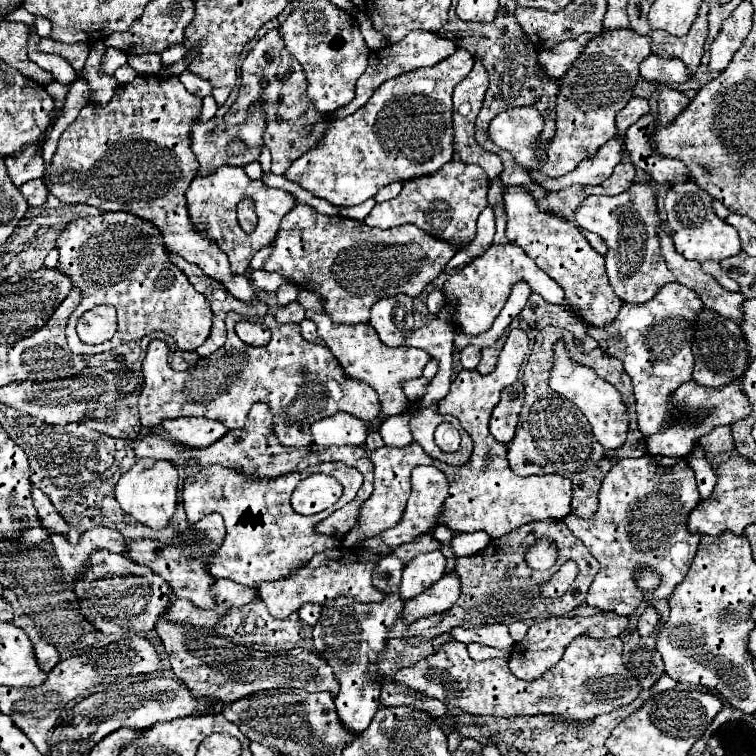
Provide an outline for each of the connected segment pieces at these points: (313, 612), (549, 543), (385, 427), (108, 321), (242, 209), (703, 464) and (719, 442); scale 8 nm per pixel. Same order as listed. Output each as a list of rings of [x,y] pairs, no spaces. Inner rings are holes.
[[[304,605],[304,607],[300,607],[300,611],[298,611],[298,615],[300,615],[300,619],[304,621],[304,623],[308,623],[308,625],[314,625],[316,623],[316,619],[318,619],[318,615],[320,615],[320,605]]]
[[[538,537],[525,559],[528,567],[532,567],[532,569],[550,569],[558,559],[558,549],[552,539]]]
[[[400,413],[400,415],[384,419],[384,423],[380,427],[380,435],[382,435],[384,443],[390,445],[390,447],[410,445],[412,443],[412,435],[410,435],[410,429],[408,429],[408,417],[404,417]]]
[[[98,305],[78,321],[78,335],[88,345],[98,345],[116,333],[116,311],[110,305]]]
[[[242,199],[237,205],[237,219],[244,233],[252,233],[258,225],[258,217],[254,211],[254,201],[252,199]]]
[[[688,455],[688,465],[690,469],[694,471],[696,475],[696,483],[698,483],[698,491],[700,491],[700,497],[708,497],[716,485],[716,473],[714,473],[714,467],[708,463],[706,457],[694,457],[694,455]]]
[[[720,425],[714,427],[710,433],[700,437],[700,443],[696,443],[700,449],[704,449],[704,453],[710,455],[722,455],[734,449],[734,437],[732,437],[732,429],[730,425]]]

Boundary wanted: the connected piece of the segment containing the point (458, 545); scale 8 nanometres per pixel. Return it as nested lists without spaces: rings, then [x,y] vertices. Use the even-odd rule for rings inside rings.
[[[476,531],[476,533],[456,533],[456,537],[452,539],[452,549],[456,555],[474,555],[478,551],[482,551],[488,545],[490,537],[484,531]]]

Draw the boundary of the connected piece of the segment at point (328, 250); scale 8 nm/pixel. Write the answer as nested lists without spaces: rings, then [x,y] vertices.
[[[298,203],[280,223],[276,241],[272,245],[272,255],[264,263],[264,271],[274,271],[292,281],[302,289],[310,289],[320,293],[326,299],[326,313],[334,323],[368,323],[370,309],[376,301],[384,297],[392,297],[398,293],[410,295],[416,299],[446,267],[446,263],[456,255],[456,247],[446,241],[434,239],[416,225],[400,225],[394,229],[372,229],[362,221],[344,219],[344,217],[328,217],[318,213],[310,205]]]

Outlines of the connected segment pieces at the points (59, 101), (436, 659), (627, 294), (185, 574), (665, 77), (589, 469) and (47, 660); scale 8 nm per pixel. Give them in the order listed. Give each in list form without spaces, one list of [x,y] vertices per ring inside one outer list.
[[[52,81],[50,85],[46,85],[46,91],[48,95],[52,95],[52,99],[56,101],[56,111],[52,113],[52,123],[48,129],[52,129],[52,125],[56,123],[56,119],[62,115],[62,107],[64,107],[64,101],[66,101],[66,95],[70,91],[70,85],[62,85],[58,81]]]
[[[590,637],[574,639],[562,659],[534,681],[516,679],[508,669],[506,659],[474,661],[470,659],[464,643],[450,641],[442,645],[438,653],[418,661],[414,667],[398,671],[394,681],[408,685],[422,695],[446,701],[448,707],[470,715],[516,717],[550,713],[572,721],[590,721],[596,715],[630,705],[640,693],[640,685],[622,663],[620,637],[600,641]]]
[[[634,183],[630,191],[616,197],[588,197],[576,209],[578,227],[600,235],[606,245],[606,275],[614,293],[624,303],[646,303],[660,287],[676,281],[660,255],[660,237],[656,227],[662,225],[656,207],[654,183]]]
[[[208,515],[200,519],[196,525],[190,525],[186,533],[180,535],[180,545],[164,545],[160,541],[152,539],[138,539],[138,541],[128,541],[124,555],[132,559],[134,563],[150,567],[156,575],[160,575],[174,591],[176,597],[186,597],[192,599],[192,603],[200,609],[212,609],[216,607],[216,601],[210,593],[214,579],[206,571],[206,563],[210,555],[216,551],[216,547],[224,541],[226,527],[224,519],[220,515]]]
[[[650,55],[640,63],[640,77],[648,83],[672,85],[672,83],[684,83],[688,79],[688,73],[684,63],[680,63],[680,59],[662,59]]]
[[[548,325],[538,333],[534,341],[528,363],[524,367],[526,397],[524,397],[524,407],[520,413],[520,427],[516,429],[516,437],[508,445],[508,461],[510,461],[512,471],[516,471],[516,475],[520,477],[548,475],[548,473],[568,477],[572,481],[572,513],[582,519],[590,519],[594,517],[598,509],[598,489],[606,473],[620,459],[646,455],[646,441],[636,425],[636,411],[634,411],[636,397],[632,391],[632,379],[626,375],[618,359],[608,357],[600,349],[594,349],[592,353],[582,353],[580,363],[592,367],[598,377],[612,383],[622,393],[622,399],[628,405],[630,429],[628,429],[628,439],[620,449],[610,451],[610,449],[604,449],[600,443],[596,443],[591,427],[581,411],[578,411],[578,407],[550,389],[548,379],[550,379],[550,369],[552,369],[552,347],[556,339],[560,337],[562,337],[562,329]]]
[[[38,641],[34,643],[34,655],[36,655],[36,661],[40,665],[42,671],[50,671],[54,669],[54,665],[58,663],[58,651],[54,645],[48,645],[46,641]]]

